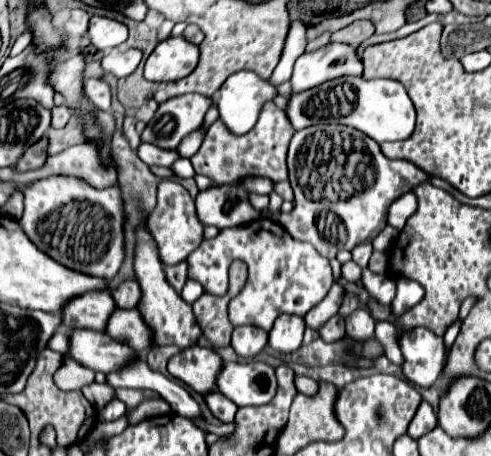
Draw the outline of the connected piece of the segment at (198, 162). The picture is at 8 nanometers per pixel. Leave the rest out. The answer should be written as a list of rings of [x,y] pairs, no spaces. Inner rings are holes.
[[[272,101],[266,103],[260,111],[258,123],[250,129],[250,133],[244,135],[234,135],[230,129],[226,129],[224,121],[218,119],[206,133],[200,149],[196,155],[190,157],[192,167],[198,175],[210,177],[214,183],[232,183],[238,181],[246,175],[258,175],[266,177],[274,183],[286,181],[288,171],[286,171],[286,151],[290,145],[290,139],[294,135],[294,127],[290,125],[290,119],[282,109],[278,109]]]

